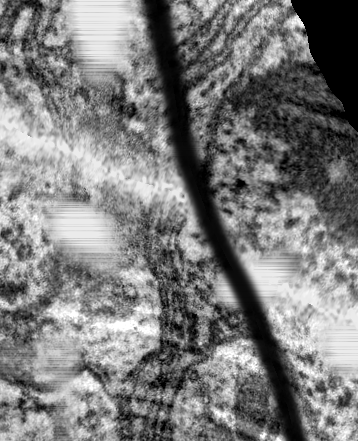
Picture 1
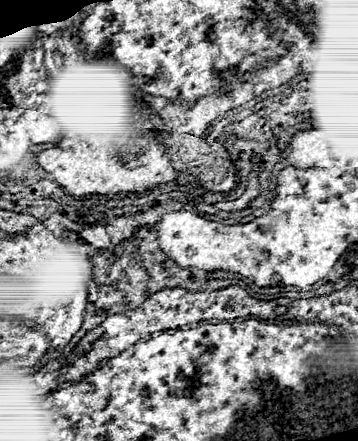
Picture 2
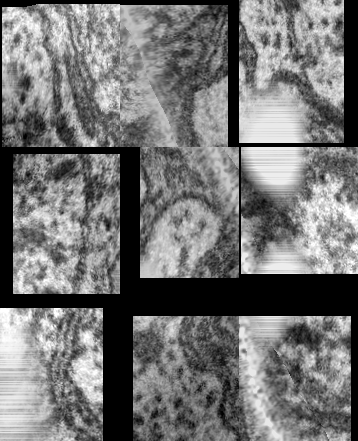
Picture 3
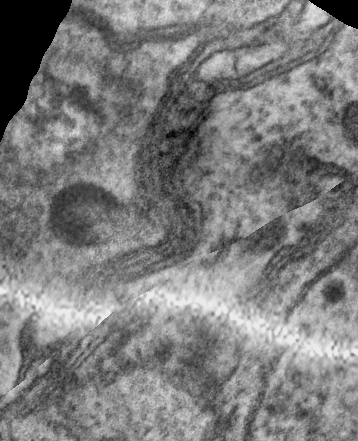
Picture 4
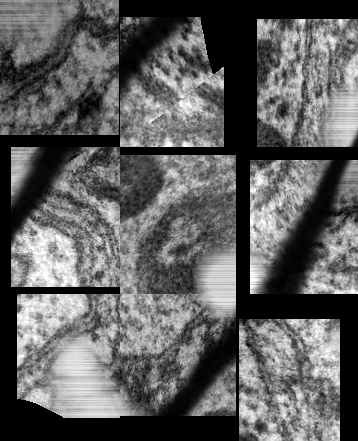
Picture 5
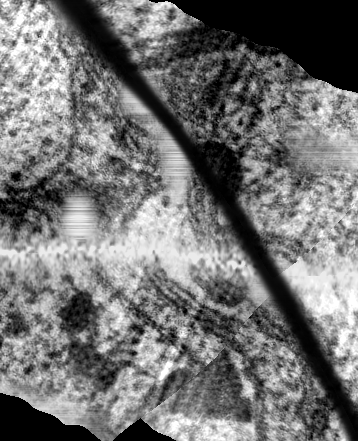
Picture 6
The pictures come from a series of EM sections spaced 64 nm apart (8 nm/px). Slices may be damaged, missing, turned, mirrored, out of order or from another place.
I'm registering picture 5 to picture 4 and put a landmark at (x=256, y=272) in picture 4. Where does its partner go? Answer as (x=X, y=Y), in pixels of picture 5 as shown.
(x=351, y=87)

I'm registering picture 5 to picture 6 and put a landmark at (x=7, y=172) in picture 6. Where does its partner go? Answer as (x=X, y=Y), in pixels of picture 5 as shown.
(x=335, y=357)

